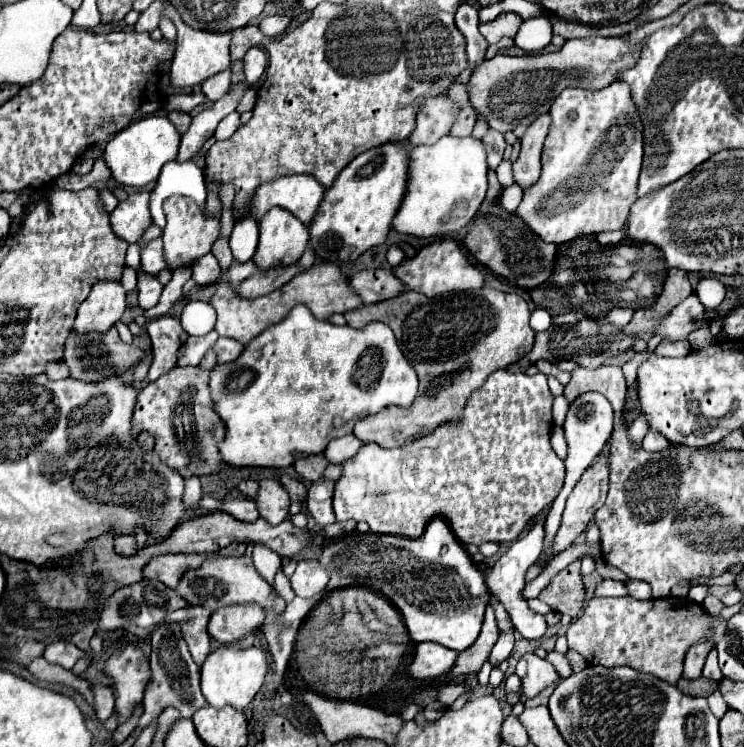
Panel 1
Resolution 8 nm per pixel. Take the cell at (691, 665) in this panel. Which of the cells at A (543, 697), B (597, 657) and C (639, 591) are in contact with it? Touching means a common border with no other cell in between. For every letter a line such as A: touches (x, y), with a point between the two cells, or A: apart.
A: apart
B: touches (689, 649)
C: apart

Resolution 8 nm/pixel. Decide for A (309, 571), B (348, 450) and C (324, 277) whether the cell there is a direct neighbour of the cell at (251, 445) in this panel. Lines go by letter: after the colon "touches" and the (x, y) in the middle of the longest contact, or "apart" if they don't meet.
A: apart
B: touches (334, 438)
C: touches (285, 315)

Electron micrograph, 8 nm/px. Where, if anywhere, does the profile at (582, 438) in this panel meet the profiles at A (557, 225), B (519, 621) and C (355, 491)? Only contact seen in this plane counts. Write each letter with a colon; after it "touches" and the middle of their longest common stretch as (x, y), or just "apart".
A: apart
B: touches (543, 539)
C: touches (562, 484)

